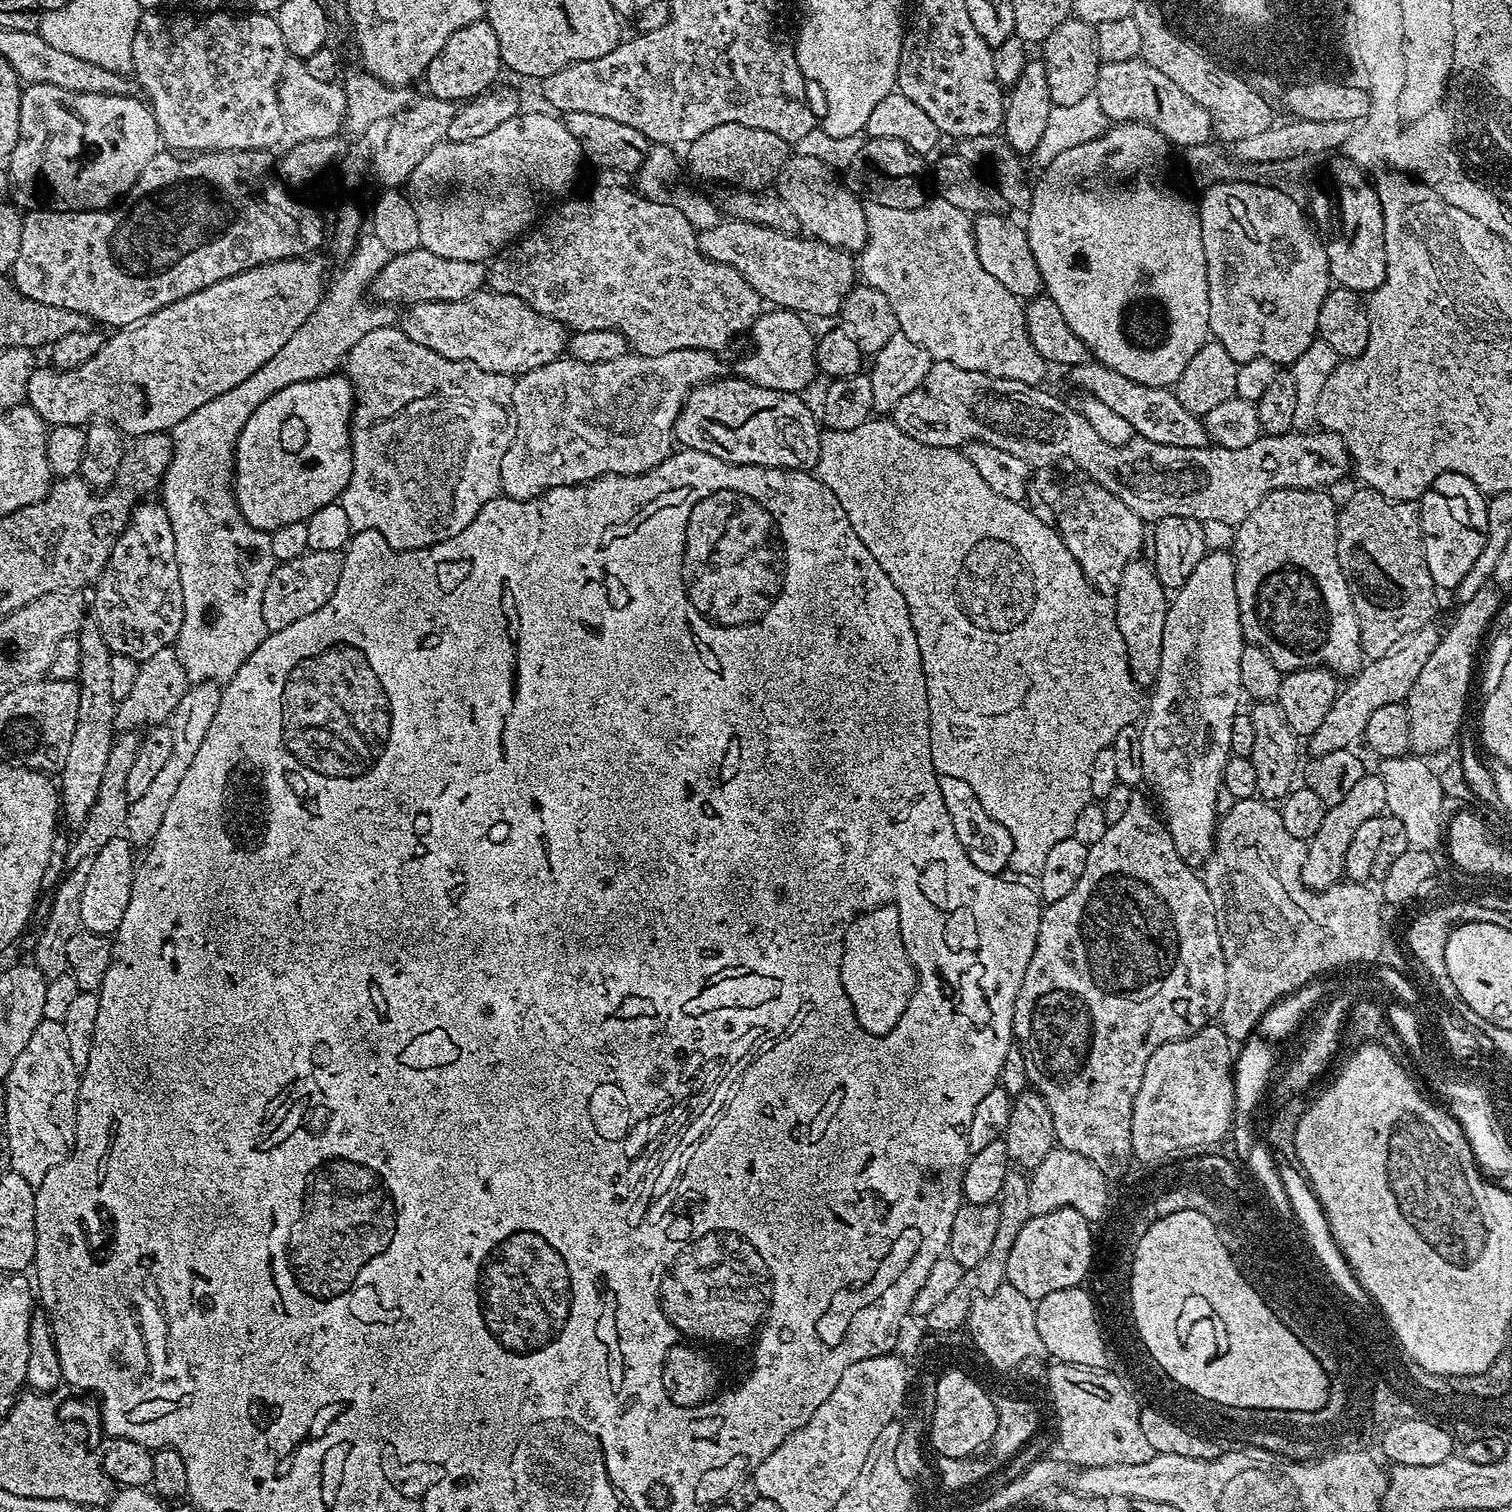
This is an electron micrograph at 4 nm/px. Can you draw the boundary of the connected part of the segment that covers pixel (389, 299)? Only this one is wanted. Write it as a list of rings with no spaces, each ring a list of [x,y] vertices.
[[[419,247],[408,253],[393,255],[374,278],[371,295],[379,303],[389,306],[407,306],[418,302],[462,302],[485,287],[488,268],[479,260],[466,262],[466,258],[442,258],[430,250]]]

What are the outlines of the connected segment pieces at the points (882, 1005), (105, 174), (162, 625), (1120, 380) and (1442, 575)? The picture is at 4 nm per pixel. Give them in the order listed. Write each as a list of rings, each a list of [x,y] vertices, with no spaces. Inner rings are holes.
[[[870,908],[848,925],[844,935],[840,977],[842,990],[846,990],[846,998],[850,998],[850,1006],[862,1030],[884,1036],[898,1026],[916,988],[916,967],[906,954],[896,908]]]
[[[27,85],[21,94],[21,130],[6,164],[7,175],[13,181],[21,180],[24,184],[37,180],[41,190],[60,210],[86,212],[115,205],[135,186],[136,179],[142,170],[146,170],[150,158],[154,158],[162,148],[160,127],[151,107],[143,99],[136,99],[135,95],[74,94],[74,90],[58,90],[58,86]]]
[[[139,503],[130,517],[127,528],[121,532],[112,547],[104,573],[94,585],[96,591],[95,625],[106,638],[110,650],[117,656],[129,656],[143,662],[158,654],[158,650],[171,648],[177,643],[183,622],[182,578],[179,562],[175,554],[175,536],[163,503]]]
[[[1085,362],[1073,364],[1067,369],[1068,380],[1084,392],[1085,397],[1102,402],[1109,410],[1114,410],[1130,426],[1134,426],[1136,436],[1141,440],[1158,442],[1162,446],[1186,446],[1187,448],[1202,448],[1209,443],[1204,433],[1204,421],[1201,417],[1190,414],[1176,397],[1175,391],[1168,388],[1155,388],[1138,384],[1099,364]]]
[[[1447,472],[1438,478],[1425,490],[1419,498],[1418,507],[1420,510],[1420,533],[1424,539],[1424,557],[1426,566],[1430,570],[1430,578],[1434,578],[1437,589],[1454,590],[1462,578],[1470,571],[1470,566],[1474,566],[1474,558],[1478,558],[1482,546],[1486,542],[1486,510],[1488,502],[1483,492],[1470,482],[1462,474]]]

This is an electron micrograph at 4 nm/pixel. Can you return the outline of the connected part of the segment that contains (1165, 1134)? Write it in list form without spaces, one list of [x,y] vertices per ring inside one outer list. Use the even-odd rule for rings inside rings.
[[[1209,1022],[1202,1030],[1198,1030],[1192,1036],[1178,1042],[1170,1042],[1166,1046],[1158,1046],[1154,1054],[1150,1054],[1150,1062],[1146,1062],[1146,1074],[1142,1074],[1142,1086],[1138,1086],[1138,1094],[1134,1098],[1134,1110],[1132,1111],[1132,1129],[1130,1138],[1132,1139],[1132,1150],[1134,1154],[1141,1156],[1141,1159],[1155,1161],[1158,1156],[1165,1156],[1168,1151],[1176,1148],[1192,1148],[1199,1146],[1201,1142],[1216,1140],[1219,1132],[1233,1131],[1233,1112],[1235,1110],[1235,1082],[1233,1080],[1234,1067],[1234,1044],[1228,1039],[1227,1034],[1220,1029],[1219,1023]]]

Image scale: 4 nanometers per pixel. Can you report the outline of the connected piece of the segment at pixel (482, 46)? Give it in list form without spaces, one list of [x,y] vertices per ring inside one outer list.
[[[482,19],[470,26],[462,26],[462,30],[457,30],[447,40],[446,46],[434,54],[434,62],[430,62],[422,80],[423,83],[428,83],[427,91],[440,100],[467,102],[493,87],[497,83],[496,75],[499,72],[502,72],[502,65],[498,34],[494,34],[487,19]]]

